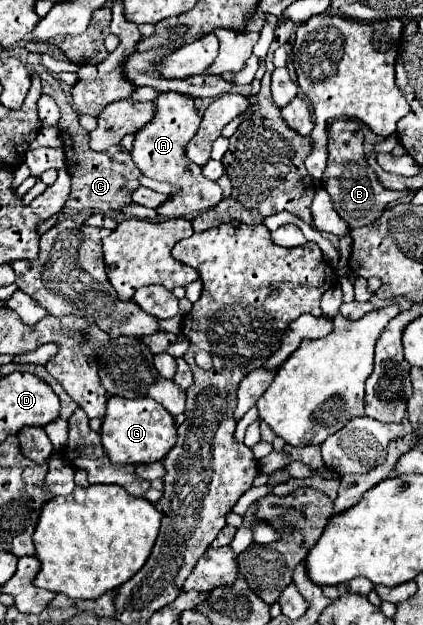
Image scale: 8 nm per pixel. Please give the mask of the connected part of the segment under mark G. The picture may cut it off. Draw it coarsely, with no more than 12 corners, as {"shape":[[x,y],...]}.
{"shape":[[109,396],[101,442],[115,464],[163,460],[177,440],[155,400]]}

